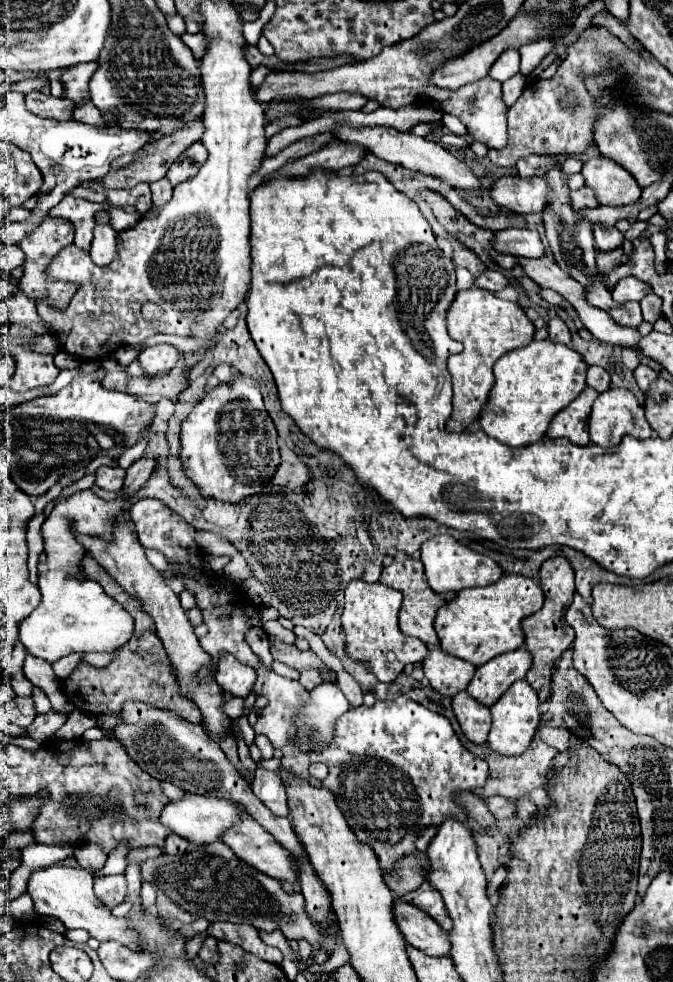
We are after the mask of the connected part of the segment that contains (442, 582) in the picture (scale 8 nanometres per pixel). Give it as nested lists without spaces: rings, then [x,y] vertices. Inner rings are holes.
[[[438,534],[430,540],[426,540],[420,548],[420,554],[422,554],[420,560],[424,564],[426,580],[428,580],[430,588],[438,594],[460,592],[464,588],[474,588],[474,586],[488,586],[502,576],[500,566],[492,558],[458,544],[452,536],[446,536],[446,534]]]

